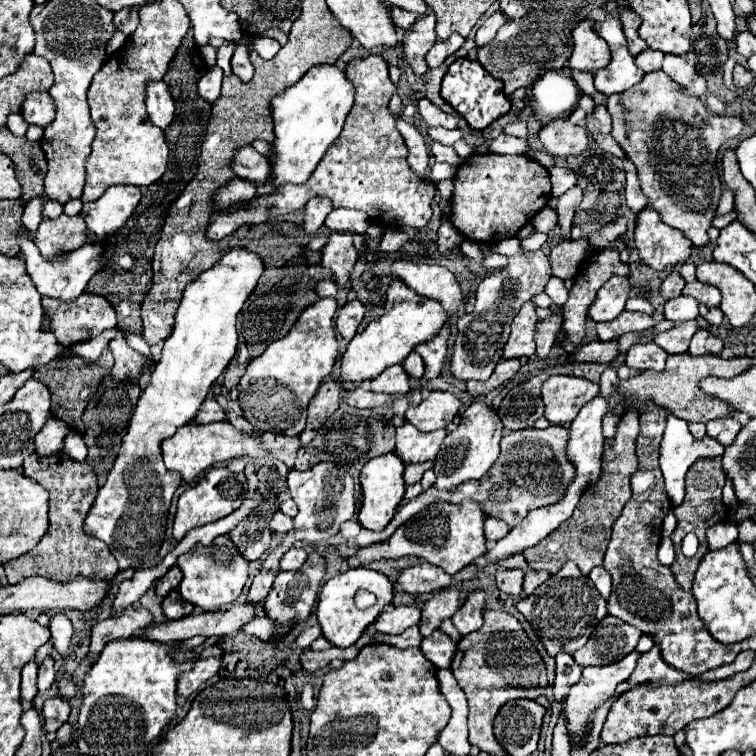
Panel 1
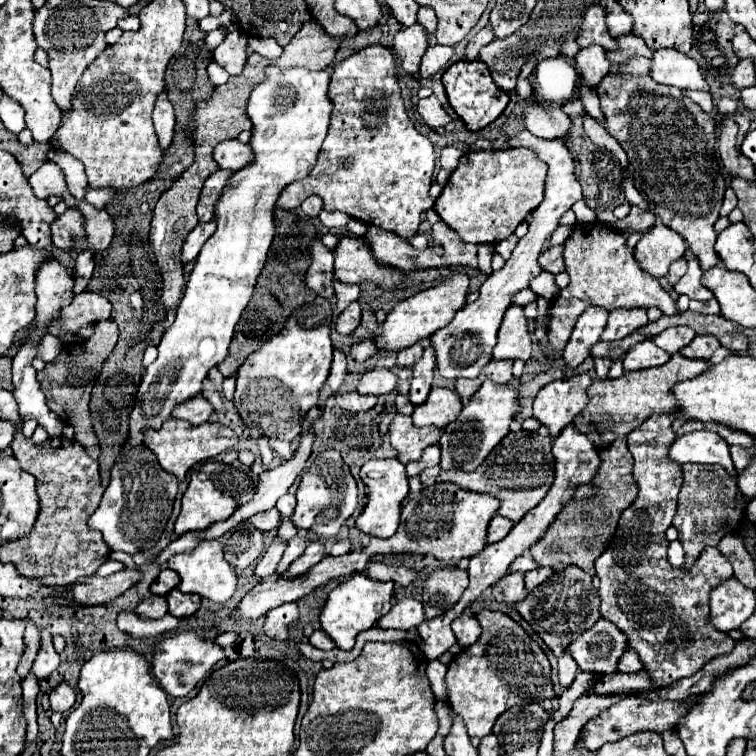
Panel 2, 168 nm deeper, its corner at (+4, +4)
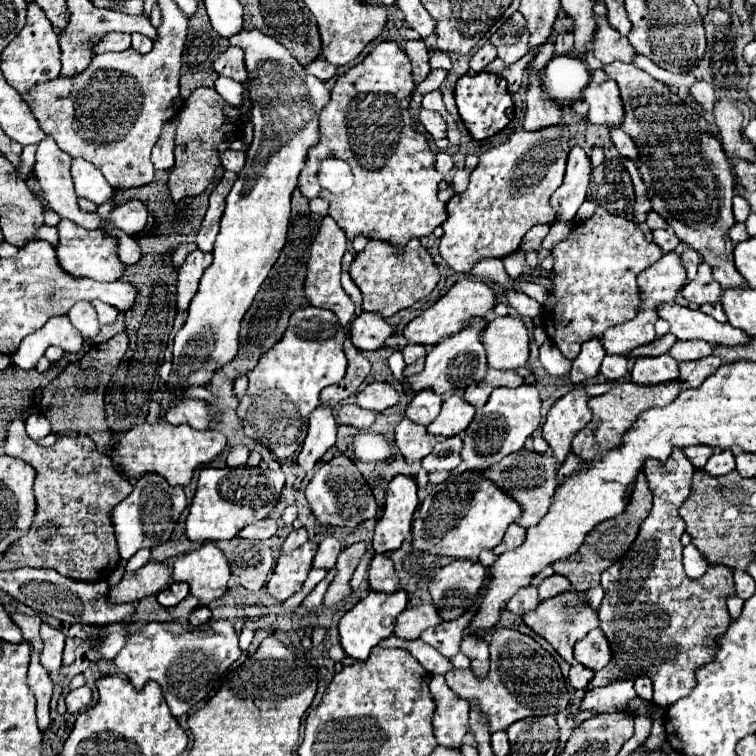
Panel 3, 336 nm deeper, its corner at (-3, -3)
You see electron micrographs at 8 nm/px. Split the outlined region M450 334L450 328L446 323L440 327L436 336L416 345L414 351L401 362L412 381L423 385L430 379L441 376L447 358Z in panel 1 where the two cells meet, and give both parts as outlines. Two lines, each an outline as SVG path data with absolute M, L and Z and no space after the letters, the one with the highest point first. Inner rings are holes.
M446 323L446 325L440 327L436 336L421 342L414 348L414 351L420 354L425 365L424 376L421 378L420 384L423 385L430 379L441 376L442 367L447 358L450 334L450 328Z
M412 351L401 363L402 367L404 367L404 370L406 370L412 381L420 383L425 371L424 361L422 360L420 354L416 351Z

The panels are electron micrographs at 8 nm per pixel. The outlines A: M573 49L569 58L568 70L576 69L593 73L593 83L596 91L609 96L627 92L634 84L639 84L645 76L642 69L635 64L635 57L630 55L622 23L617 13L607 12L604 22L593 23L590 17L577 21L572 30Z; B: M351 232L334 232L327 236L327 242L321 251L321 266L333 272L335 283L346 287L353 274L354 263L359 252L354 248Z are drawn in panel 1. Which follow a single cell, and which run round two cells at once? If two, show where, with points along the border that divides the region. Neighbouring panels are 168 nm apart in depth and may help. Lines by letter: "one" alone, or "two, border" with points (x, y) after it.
A: two, border (594, 23), (594, 30), (608, 46), (609, 59), (606, 64), (592, 72)
B: one

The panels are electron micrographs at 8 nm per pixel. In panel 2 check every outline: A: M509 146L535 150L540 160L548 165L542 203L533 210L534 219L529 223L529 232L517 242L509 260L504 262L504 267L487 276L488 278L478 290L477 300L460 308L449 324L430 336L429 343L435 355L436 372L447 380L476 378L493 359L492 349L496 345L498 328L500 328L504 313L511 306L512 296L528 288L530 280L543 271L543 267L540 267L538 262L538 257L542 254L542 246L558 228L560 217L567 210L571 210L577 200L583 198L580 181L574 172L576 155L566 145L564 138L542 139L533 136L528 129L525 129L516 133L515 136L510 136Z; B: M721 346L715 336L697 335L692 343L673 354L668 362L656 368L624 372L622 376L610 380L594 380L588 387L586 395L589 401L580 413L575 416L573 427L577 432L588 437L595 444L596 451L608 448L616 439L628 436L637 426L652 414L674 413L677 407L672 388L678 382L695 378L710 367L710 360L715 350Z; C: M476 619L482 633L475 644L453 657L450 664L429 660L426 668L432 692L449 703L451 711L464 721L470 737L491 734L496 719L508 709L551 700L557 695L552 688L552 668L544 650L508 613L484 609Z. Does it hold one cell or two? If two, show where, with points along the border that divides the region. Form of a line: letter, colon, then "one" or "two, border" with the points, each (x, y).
A: one
B: two, border (679, 353), (688, 358), (706, 359), (709, 362)
C: two, border (447, 665), (444, 673), (446, 701)

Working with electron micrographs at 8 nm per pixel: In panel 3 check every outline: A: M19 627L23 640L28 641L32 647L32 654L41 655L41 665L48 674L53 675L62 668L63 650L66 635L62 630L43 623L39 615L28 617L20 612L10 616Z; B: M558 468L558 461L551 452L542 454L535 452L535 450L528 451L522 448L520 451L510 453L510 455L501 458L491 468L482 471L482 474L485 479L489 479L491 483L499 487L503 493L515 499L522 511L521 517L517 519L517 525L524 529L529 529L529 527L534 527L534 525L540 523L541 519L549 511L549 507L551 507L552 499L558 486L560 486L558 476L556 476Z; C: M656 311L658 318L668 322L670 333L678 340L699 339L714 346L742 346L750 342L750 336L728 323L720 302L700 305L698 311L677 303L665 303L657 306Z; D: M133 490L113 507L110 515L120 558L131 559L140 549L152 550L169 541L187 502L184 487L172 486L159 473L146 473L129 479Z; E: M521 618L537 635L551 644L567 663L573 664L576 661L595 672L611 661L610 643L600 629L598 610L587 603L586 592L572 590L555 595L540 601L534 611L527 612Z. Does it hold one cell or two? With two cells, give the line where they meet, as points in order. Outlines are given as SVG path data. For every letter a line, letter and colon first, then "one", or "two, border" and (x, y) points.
A: two, border (42, 622), (39, 626), (39, 635), (43, 644), (40, 654)
B: one
C: two, border (699, 310), (721, 322), (727, 322)
D: one
E: two, border (599, 628), (593, 628), (573, 646), (573, 658), (575, 660)

